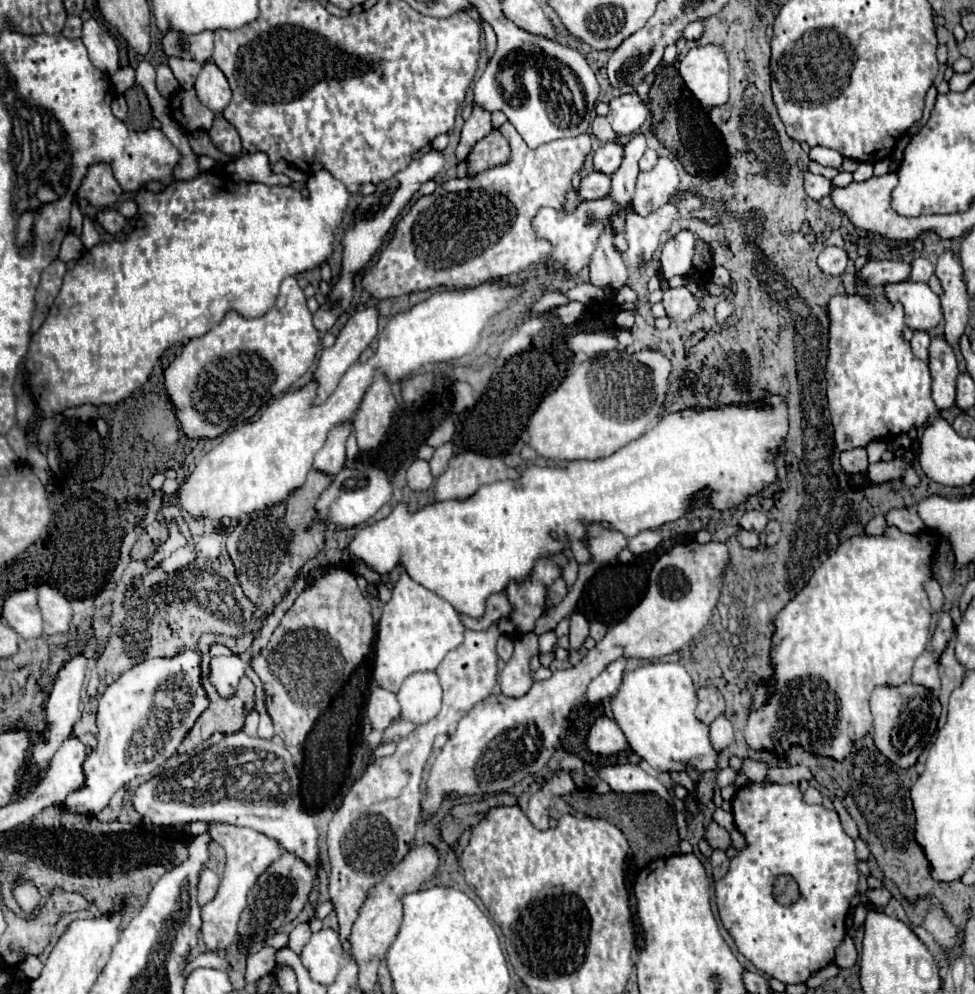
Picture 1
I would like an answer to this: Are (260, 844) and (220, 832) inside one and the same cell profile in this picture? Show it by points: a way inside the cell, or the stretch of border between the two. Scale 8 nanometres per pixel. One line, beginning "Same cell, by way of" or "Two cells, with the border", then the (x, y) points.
Same cell, by way of (224, 829)

